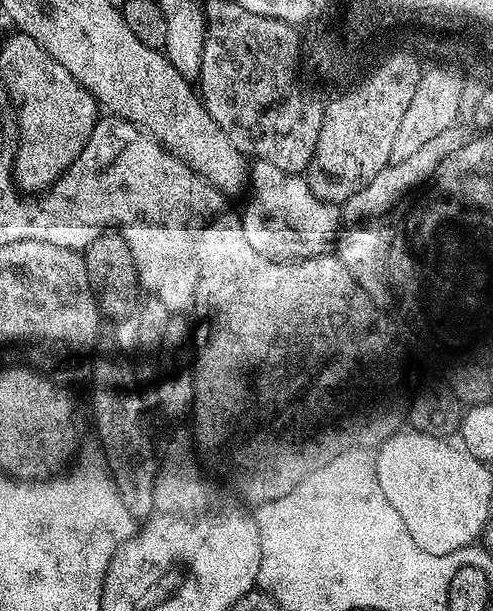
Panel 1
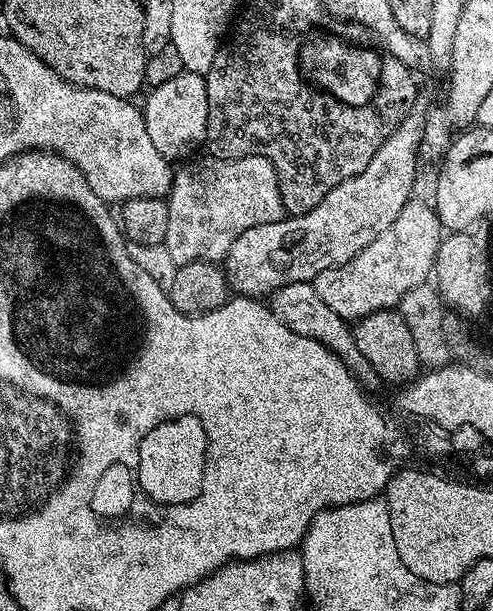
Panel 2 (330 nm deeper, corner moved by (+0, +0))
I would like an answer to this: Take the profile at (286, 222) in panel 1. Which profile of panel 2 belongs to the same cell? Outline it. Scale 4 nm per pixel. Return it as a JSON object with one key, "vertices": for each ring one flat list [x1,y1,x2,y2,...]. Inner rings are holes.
{"vertices":[[247,156,237,160,203,159,196,160,193,164,186,165,185,168,177,167,175,169,172,178,172,191,166,197,170,219,166,225,166,238,163,246,169,251,177,266,199,260,223,261,230,246,234,246,238,234,246,234,246,230,250,230,250,226,278,222,285,219,286,216,276,171,266,158]]}

